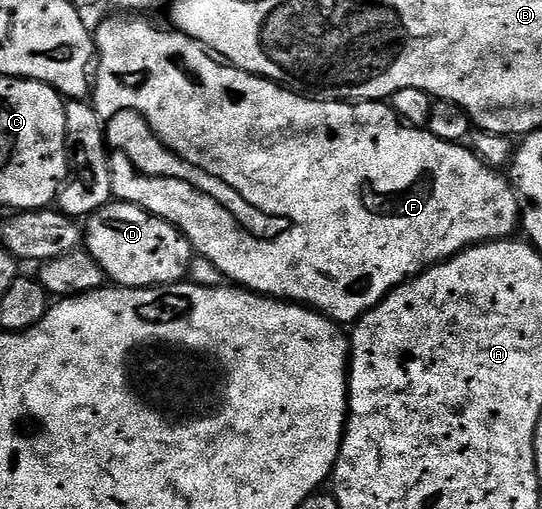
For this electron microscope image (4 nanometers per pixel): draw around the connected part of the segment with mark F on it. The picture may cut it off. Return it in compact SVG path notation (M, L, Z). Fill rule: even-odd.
M142 16L118 17L122 18L104 19L92 34L96 47L96 69L92 74L95 112L104 120L117 114L134 117L134 126L126 130L126 147L110 154L113 197L120 202L131 202L133 206L178 227L195 251L201 257L203 254L226 277L223 279L233 285L254 294L264 294L268 298L317 310L335 324L353 324L395 288L409 282L423 270L429 270L431 266L437 266L479 242L509 239L513 235L510 233L519 229L518 197L514 195L513 185L499 171L483 164L473 149L465 145L440 140L429 129L406 125L385 101L328 102L294 94L285 86L266 78L257 78L211 56L206 47L193 42L185 34L170 28L161 30L145 22Z

